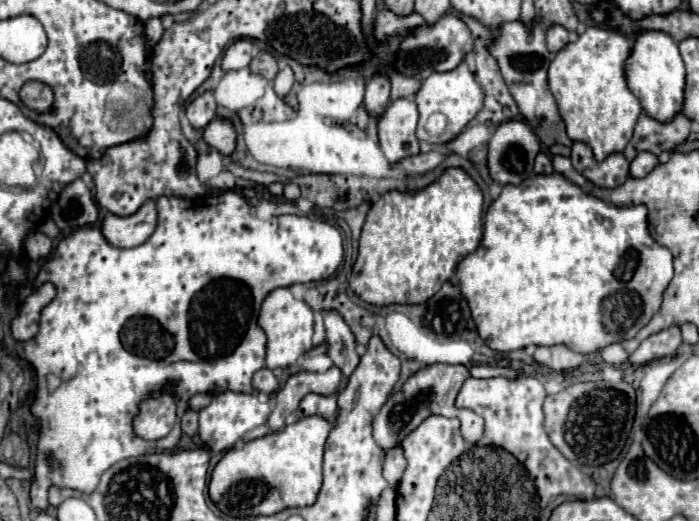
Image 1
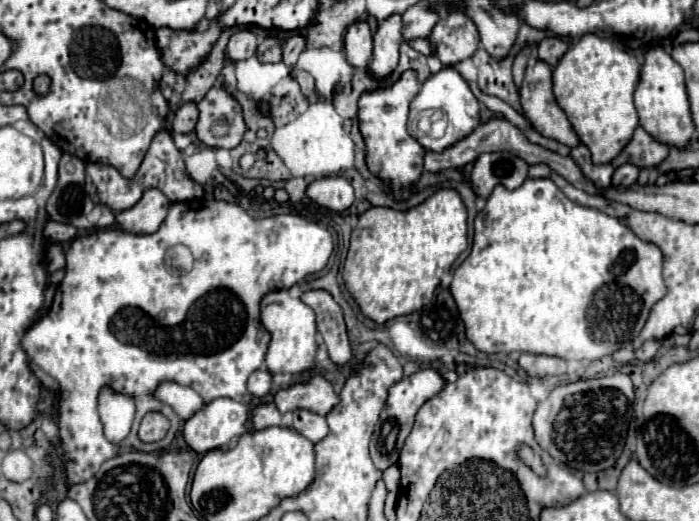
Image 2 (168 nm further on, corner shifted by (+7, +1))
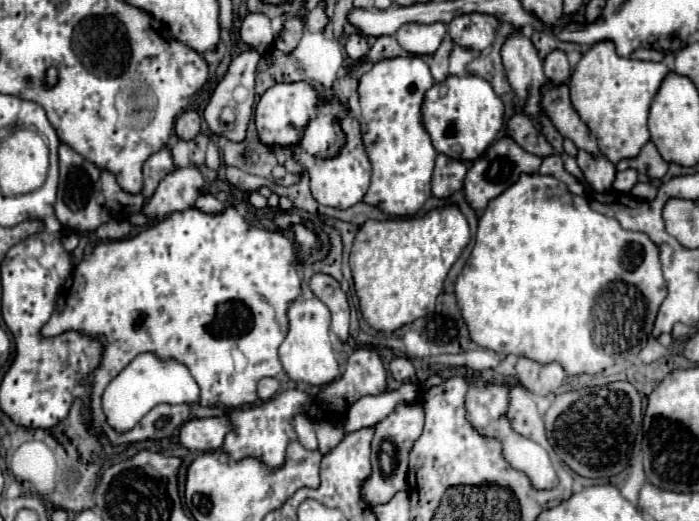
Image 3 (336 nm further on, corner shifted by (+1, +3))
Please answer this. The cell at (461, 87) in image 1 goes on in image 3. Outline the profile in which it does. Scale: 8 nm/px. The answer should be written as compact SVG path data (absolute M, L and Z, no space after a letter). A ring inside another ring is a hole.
M449 75L445 81L435 83L425 93L421 109L423 109L421 123L431 137L435 151L465 161L477 159L503 129L501 99L495 95L495 91L487 81L475 75L463 75L463 77Z

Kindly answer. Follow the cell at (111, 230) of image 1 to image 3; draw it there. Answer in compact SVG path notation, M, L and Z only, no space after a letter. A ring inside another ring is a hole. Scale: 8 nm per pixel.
M197 167L175 169L175 173L169 173L159 183L153 197L145 203L143 213L149 219L155 217L165 219L171 213L193 207L201 189L203 189L203 175Z

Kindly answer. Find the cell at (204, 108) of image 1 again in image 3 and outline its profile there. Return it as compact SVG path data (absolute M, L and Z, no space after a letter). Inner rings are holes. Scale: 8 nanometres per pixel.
M193 109L185 111L185 113L177 119L177 123L175 123L175 133L177 133L179 139L189 141L189 139L193 139L195 135L199 135L199 131L201 131L201 117L199 117L199 113L193 111Z

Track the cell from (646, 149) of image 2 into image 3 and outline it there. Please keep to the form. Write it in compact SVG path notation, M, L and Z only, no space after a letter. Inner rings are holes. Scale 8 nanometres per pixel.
M649 141L649 143L645 143L645 145L641 147L641 151L639 151L637 157L633 157L633 159L623 159L623 161L617 163L617 169L619 169L619 171L629 169L629 167L637 169L639 173L649 175L651 179L661 179L661 177L667 173L669 163L659 155L655 143Z

